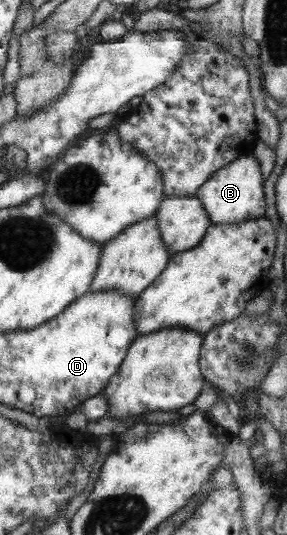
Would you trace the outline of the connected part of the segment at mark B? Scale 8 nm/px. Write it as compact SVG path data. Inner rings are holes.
M251 154L238 157L224 168L213 173L211 179L201 185L194 195L203 205L213 224L235 224L245 220L263 217L263 179L257 159Z

